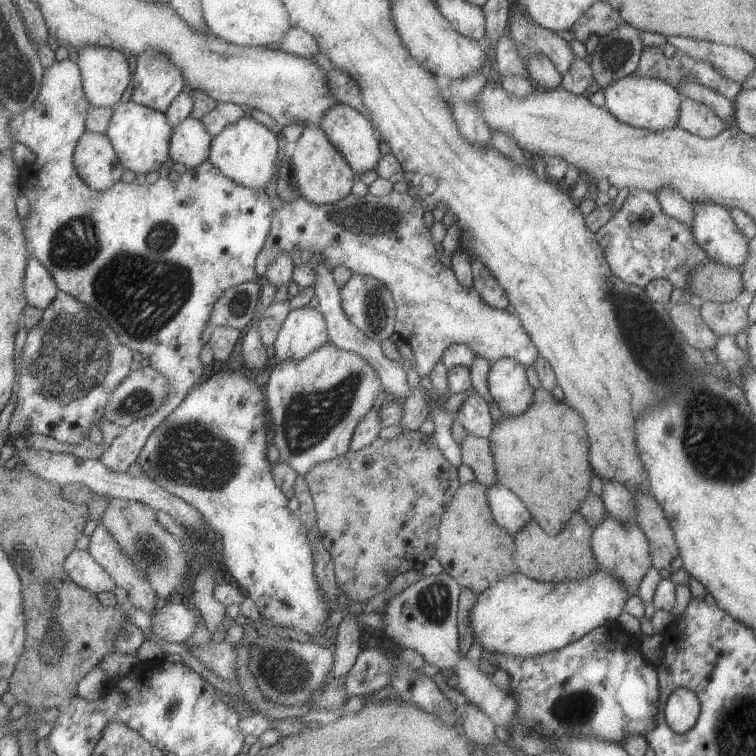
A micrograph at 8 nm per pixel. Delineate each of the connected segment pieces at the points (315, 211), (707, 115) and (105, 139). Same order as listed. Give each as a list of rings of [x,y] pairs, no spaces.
[[[393,190],[382,197],[370,192],[359,198],[351,193],[335,204],[319,205],[309,202],[303,196],[290,203],[281,202],[274,212],[271,232],[267,236],[265,248],[258,256],[256,269],[259,275],[266,275],[267,269],[280,254],[292,256],[296,254],[295,252],[301,252],[304,261],[306,255],[309,258],[315,256],[329,270],[335,270],[339,265],[343,265],[349,267],[355,275],[372,276],[382,280],[390,287],[395,306],[398,306],[395,332],[410,346],[415,361],[414,370],[419,377],[427,376],[433,366],[441,360],[442,353],[455,343],[469,346],[475,356],[485,358],[489,364],[505,357],[512,358],[525,368],[533,366],[539,354],[517,315],[487,306],[479,298],[475,288],[461,286],[454,272],[441,266],[435,252],[435,244],[423,222],[423,209],[411,195]]]
[[[686,97],[681,98],[676,127],[703,139],[715,137],[726,128],[707,106]]]
[[[88,130],[81,137],[74,157],[79,176],[99,192],[113,188],[125,174],[126,167],[107,134]]]

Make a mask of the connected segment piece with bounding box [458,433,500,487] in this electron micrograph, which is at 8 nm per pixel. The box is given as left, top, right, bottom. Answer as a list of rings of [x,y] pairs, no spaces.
[[[467,433],[458,445],[461,452],[461,463],[473,471],[475,481],[486,487],[500,484],[487,437],[474,437]]]

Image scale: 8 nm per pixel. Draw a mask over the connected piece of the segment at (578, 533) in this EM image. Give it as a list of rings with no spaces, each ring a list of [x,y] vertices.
[[[579,511],[571,514],[569,522],[555,536],[544,533],[540,526],[531,520],[527,526],[523,526],[523,530],[512,536],[516,546],[514,560],[517,564],[517,573],[524,574],[537,582],[549,584],[587,578],[598,569],[589,542],[591,532],[593,530],[590,524],[587,524]]]

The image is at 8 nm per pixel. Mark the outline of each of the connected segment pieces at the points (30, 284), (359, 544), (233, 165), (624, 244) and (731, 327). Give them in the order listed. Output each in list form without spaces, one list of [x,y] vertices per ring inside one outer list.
[[[31,257],[26,272],[26,292],[29,305],[46,311],[55,298],[58,297],[60,288],[51,270],[38,258]]]
[[[419,430],[403,431],[389,440],[377,438],[377,440],[373,441],[373,444],[357,452],[350,450],[347,454],[343,454],[342,457],[319,463],[307,472],[305,478],[315,500],[323,543],[336,562],[337,578],[341,591],[345,593],[347,598],[355,602],[371,602],[373,598],[377,598],[379,594],[383,594],[387,589],[391,588],[391,580],[397,574],[408,570],[420,571],[421,566],[434,556],[438,544],[438,526],[441,524],[441,518],[447,505],[451,502],[451,498],[454,497],[455,491],[460,485],[456,467],[451,466],[446,456],[439,450],[438,444],[432,435],[425,435]]]
[[[246,116],[225,128],[221,134],[214,136],[209,159],[231,180],[247,188],[264,190],[277,174],[277,158],[279,158],[278,134],[273,134],[265,124],[257,122],[253,117]]]
[[[631,189],[624,199],[621,207],[617,212],[594,232],[595,240],[603,249],[605,260],[611,269],[611,272],[630,285],[644,288],[644,286],[653,279],[668,280],[673,288],[689,289],[687,282],[687,274],[689,270],[693,270],[699,262],[707,262],[710,258],[699,248],[695,237],[693,236],[690,226],[679,222],[670,216],[667,216],[661,210],[660,204],[657,202],[655,194],[645,192],[645,190]]]
[[[736,300],[723,303],[703,301],[698,310],[702,322],[717,336],[735,336],[747,328],[747,306],[737,303]]]

